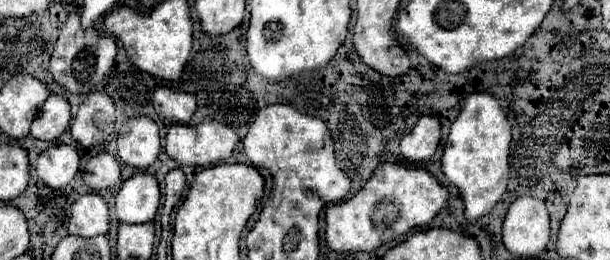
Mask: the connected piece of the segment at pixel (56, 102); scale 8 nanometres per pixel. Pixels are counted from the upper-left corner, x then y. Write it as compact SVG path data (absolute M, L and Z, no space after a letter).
M50 94L38 114L38 118L32 122L30 134L44 142L54 142L60 138L66 128L70 126L70 104L60 94Z

